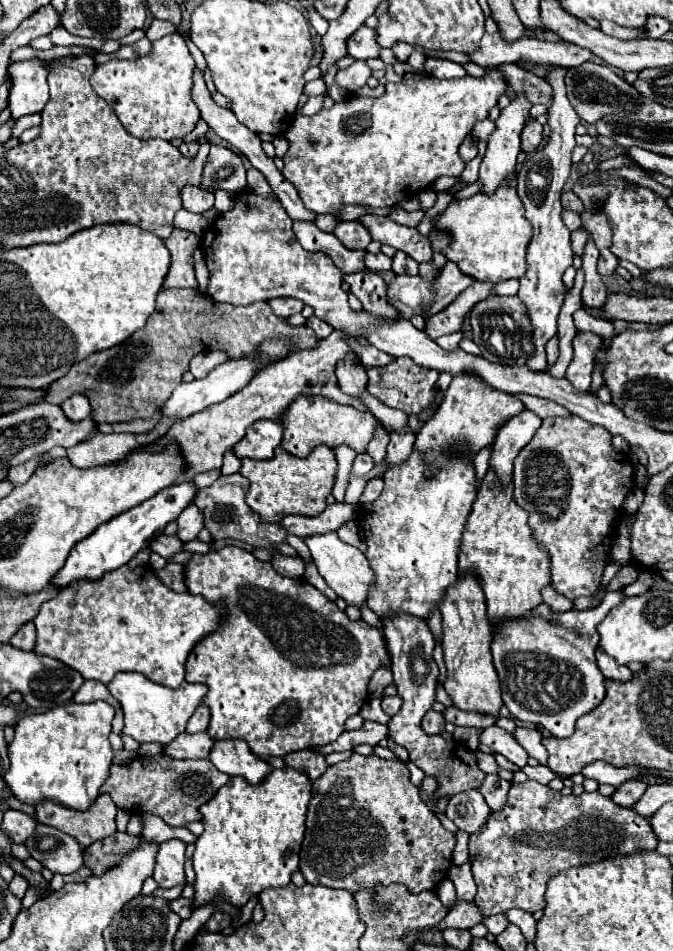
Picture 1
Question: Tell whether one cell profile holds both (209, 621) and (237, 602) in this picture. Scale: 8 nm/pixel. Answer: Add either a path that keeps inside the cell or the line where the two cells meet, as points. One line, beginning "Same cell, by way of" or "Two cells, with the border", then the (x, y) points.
Two cells, with the border (197, 646), (203, 638), (209, 638), (212, 633), (218, 631), (229, 615), (224, 600), (209, 602), (199, 595)

